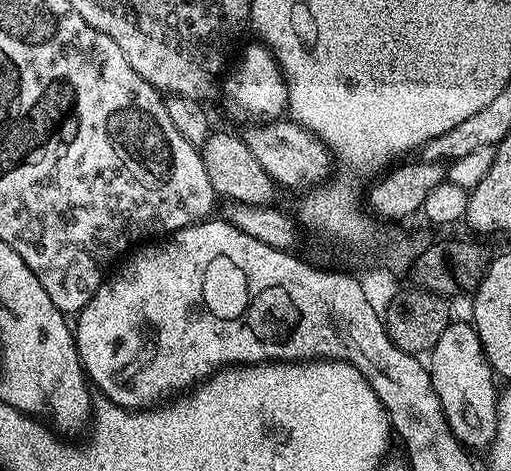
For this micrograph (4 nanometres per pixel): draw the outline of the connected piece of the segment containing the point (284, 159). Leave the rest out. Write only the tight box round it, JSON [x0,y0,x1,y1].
[242,120,334,190]

